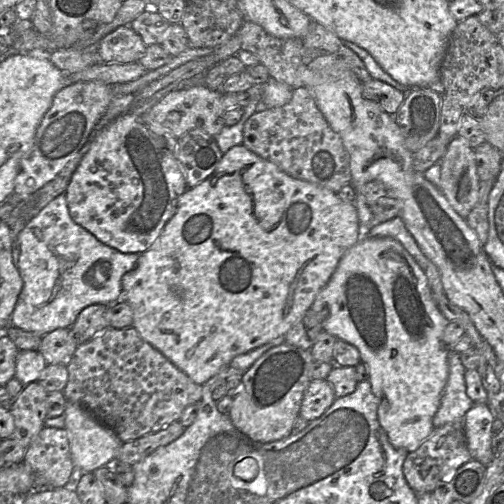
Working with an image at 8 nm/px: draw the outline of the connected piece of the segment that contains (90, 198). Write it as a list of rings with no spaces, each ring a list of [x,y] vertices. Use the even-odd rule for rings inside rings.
[[[124,113],[94,132],[89,140],[89,148],[83,155],[64,193],[67,198],[70,216],[75,223],[82,226],[88,232],[93,234],[99,241],[111,248],[123,253],[142,254],[152,246],[167,222],[174,216],[178,208],[179,199],[186,190],[187,184],[183,174],[183,167],[181,162],[178,160],[177,139],[171,134],[170,130],[159,123],[148,121],[145,115]]]

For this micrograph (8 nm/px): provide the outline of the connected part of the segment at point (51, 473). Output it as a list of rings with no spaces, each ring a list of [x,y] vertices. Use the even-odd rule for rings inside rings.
[[[44,426],[27,447],[24,463],[36,476],[36,490],[69,483],[75,467],[66,429]]]

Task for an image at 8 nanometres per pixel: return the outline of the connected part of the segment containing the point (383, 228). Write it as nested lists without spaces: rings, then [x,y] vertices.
[[[394,217],[381,223],[372,222],[367,237],[390,237],[398,241],[423,270],[426,269],[429,263],[429,260],[421,252],[416,241],[407,231],[400,217]]]

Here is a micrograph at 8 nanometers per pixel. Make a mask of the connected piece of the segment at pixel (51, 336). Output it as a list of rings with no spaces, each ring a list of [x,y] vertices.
[[[58,328],[42,336],[39,351],[47,364],[67,367],[78,346],[70,328]]]

